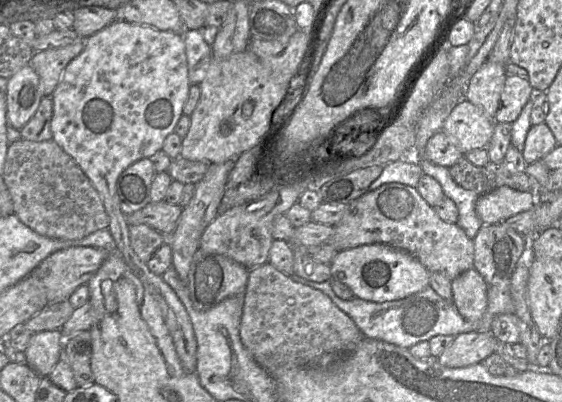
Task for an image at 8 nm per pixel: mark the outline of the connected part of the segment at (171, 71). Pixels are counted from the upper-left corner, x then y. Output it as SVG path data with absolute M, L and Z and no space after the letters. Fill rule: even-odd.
M115 20L87 37L83 51L63 70L59 83L52 93L51 132L52 139L78 164L98 192L109 217L108 230L114 239L116 251L133 273L149 285L160 305L183 369L188 373L196 373L197 342L188 312L176 292L162 276L154 274L140 263L139 257L132 249L129 225L120 209L117 194L117 180L120 174L136 161L152 157L162 149L166 137L174 132L183 115L183 106L188 98L190 85L182 33L161 31L124 20Z

